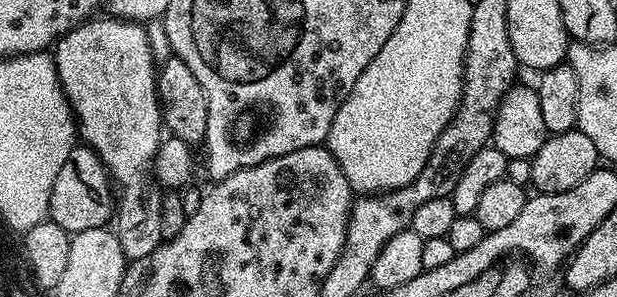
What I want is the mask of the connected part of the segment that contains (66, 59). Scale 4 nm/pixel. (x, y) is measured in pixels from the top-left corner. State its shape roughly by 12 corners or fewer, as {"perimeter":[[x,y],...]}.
{"perimeter":[[86,20],[51,57],[80,141],[114,175],[163,141],[140,22]]}

